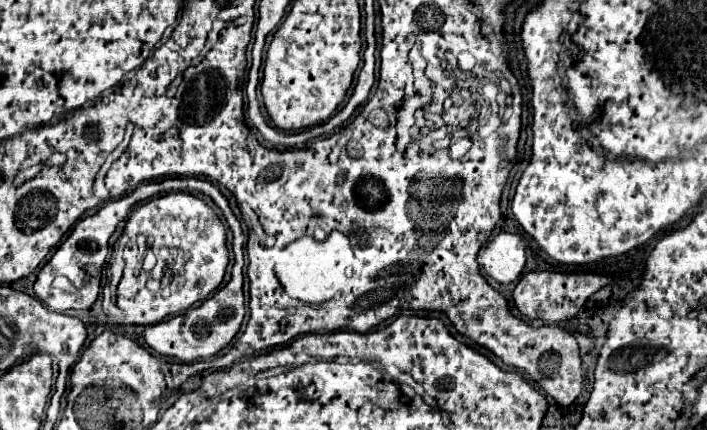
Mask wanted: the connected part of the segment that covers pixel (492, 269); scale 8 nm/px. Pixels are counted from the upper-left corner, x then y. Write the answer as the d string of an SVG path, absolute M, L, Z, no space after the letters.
M500 232L480 250L480 264L484 272L500 284L516 282L526 264L524 244L518 234Z

